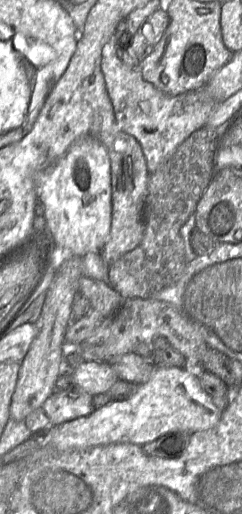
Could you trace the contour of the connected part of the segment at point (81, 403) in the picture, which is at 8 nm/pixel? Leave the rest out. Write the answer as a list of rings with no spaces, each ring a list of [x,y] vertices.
[[[77,386],[65,390],[56,389],[42,408],[54,425],[87,416],[95,410],[93,396]]]

